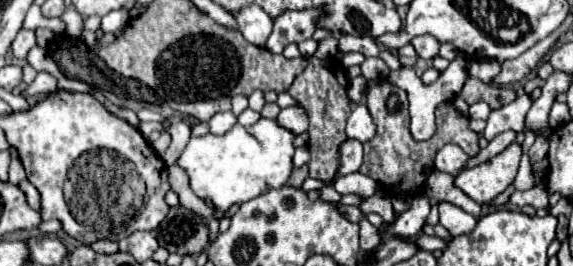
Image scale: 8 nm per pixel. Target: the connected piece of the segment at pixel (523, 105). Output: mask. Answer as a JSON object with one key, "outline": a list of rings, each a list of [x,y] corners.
{"outline":[[[522,94],[516,100],[512,100],[510,104],[502,106],[498,110],[492,110],[492,114],[486,122],[484,136],[488,140],[492,140],[494,136],[498,136],[500,132],[506,132],[506,130],[522,132],[524,130],[524,120],[526,120],[526,114],[528,114],[530,106],[532,106],[530,94]]]}

